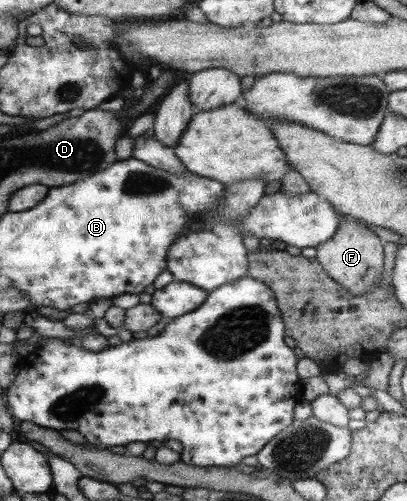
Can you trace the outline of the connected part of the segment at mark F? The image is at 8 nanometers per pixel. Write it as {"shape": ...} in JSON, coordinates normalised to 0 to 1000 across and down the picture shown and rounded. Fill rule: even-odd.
{"shape":[[[838,435],[838,451],[828,467],[801,485],[784,487],[771,495],[776,503],[774,519],[803,539],[806,551],[816,553],[843,577],[853,577],[865,591],[894,591],[919,577],[919,567],[929,551],[943,539],[943,503],[939,503],[939,479],[912,457],[897,449],[885,449],[875,441],[848,441]],[[919,543],[919,555],[909,547]]]}

